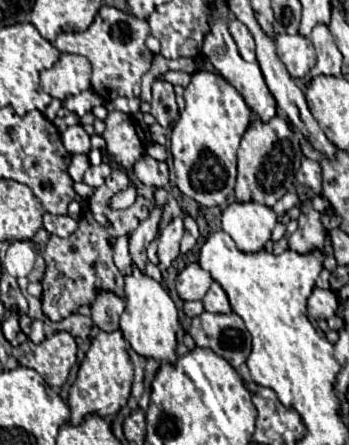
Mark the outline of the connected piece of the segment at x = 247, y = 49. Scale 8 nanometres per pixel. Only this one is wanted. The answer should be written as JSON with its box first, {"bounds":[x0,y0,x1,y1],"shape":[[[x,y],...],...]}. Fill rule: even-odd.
{"bounds":[228,18,256,62],"shape":[[[236,18],[230,22],[228,28],[230,28],[230,34],[232,34],[238,50],[240,50],[240,56],[242,56],[246,62],[256,62],[256,54],[254,54],[256,44],[254,44],[254,38],[252,38],[252,34],[248,32],[248,28],[246,28],[240,20],[236,20]]]}

